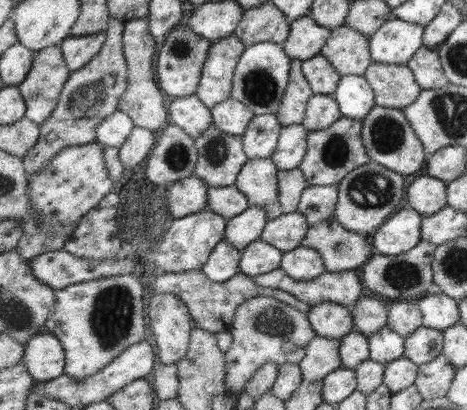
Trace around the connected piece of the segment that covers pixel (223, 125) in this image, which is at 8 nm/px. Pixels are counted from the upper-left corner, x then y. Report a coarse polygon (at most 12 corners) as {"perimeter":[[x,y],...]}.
{"perimeter":[[229,98],[211,109],[216,127],[243,135],[255,113]]}

